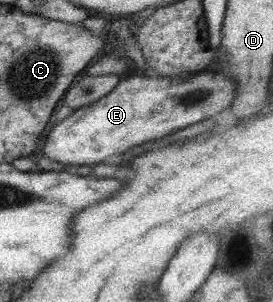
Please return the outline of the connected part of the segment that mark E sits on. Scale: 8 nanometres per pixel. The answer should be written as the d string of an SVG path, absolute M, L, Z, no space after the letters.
M203 71L189 76L122 77L108 94L73 110L48 132L40 152L42 157L64 166L98 164L120 157L132 146L182 130L212 117L229 106L235 82L226 71Z

